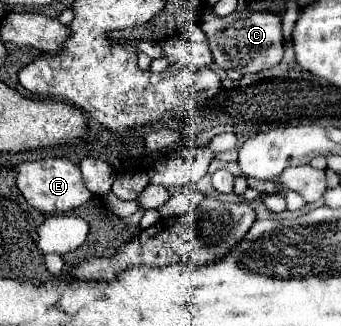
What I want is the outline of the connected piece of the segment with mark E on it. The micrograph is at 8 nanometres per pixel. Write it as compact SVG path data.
M45 158L37 162L23 162L17 166L17 188L25 196L25 200L45 214L65 214L79 206L83 206L87 200L91 200L95 194L85 186L81 178L81 170L77 164L73 164L67 158Z

